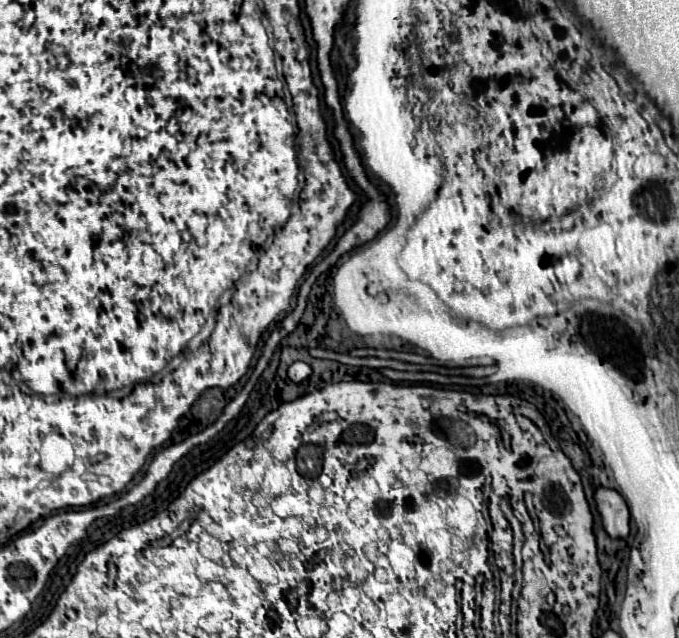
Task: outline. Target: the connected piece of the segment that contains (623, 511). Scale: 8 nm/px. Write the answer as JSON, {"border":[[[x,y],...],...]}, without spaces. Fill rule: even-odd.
{"border":[[[601,487],[595,493],[595,501],[603,519],[603,527],[609,533],[609,537],[627,539],[631,527],[629,527],[629,509],[625,499],[617,491]]]}

